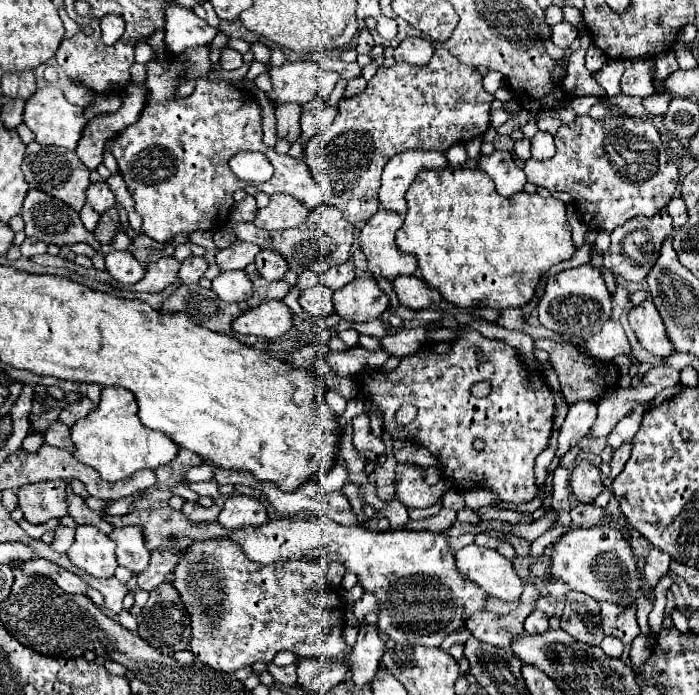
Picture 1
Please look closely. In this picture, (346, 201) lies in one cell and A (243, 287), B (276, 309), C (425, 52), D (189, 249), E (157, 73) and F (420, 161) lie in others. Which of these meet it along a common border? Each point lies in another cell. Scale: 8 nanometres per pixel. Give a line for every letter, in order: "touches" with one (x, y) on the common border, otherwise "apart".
A: apart
B: apart
C: touches (417, 64)
D: apart
E: touches (310, 170)
F: touches (393, 156)

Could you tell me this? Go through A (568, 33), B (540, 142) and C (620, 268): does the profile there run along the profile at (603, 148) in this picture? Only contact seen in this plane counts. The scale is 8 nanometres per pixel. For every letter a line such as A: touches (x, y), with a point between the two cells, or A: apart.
A: apart
B: touches (551, 156)
C: touches (636, 215)

